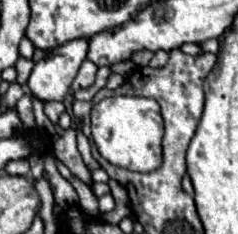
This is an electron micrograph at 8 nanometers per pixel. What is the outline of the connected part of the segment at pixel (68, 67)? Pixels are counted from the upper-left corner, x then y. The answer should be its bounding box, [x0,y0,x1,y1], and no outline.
[27,39,87,103]

